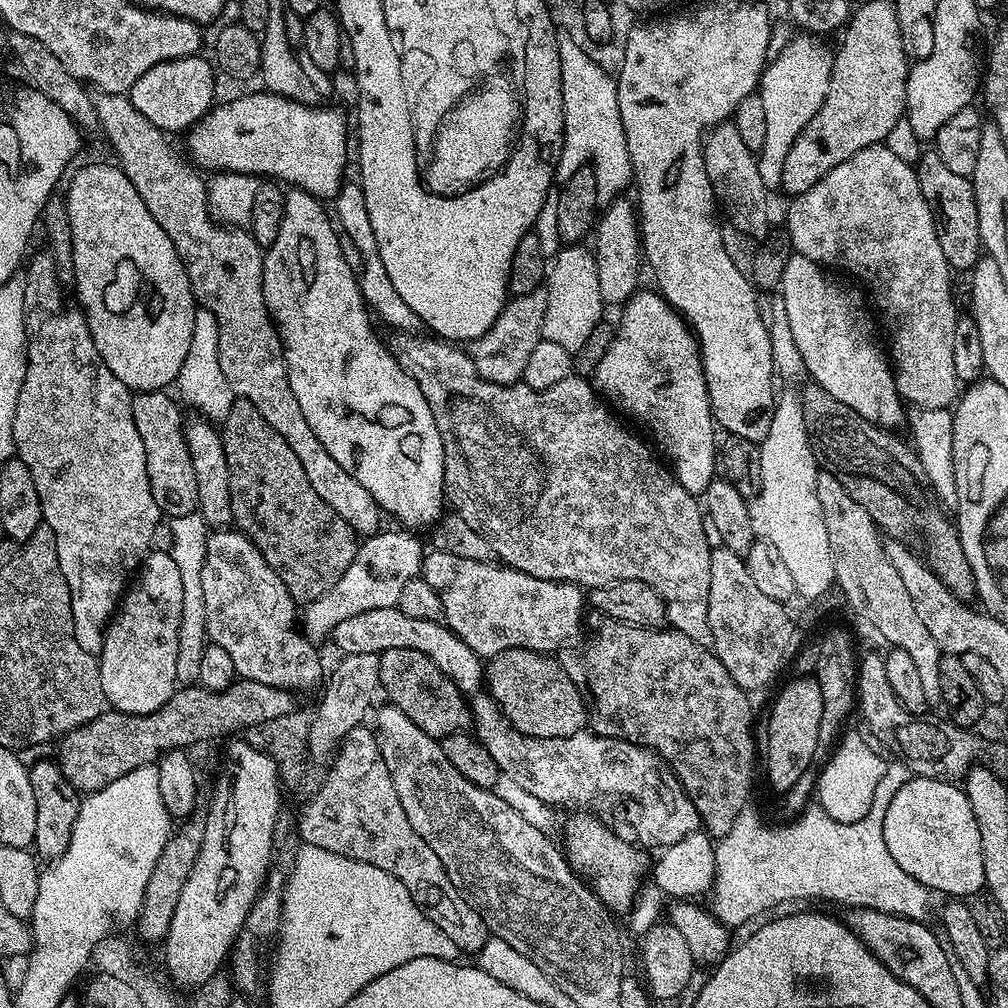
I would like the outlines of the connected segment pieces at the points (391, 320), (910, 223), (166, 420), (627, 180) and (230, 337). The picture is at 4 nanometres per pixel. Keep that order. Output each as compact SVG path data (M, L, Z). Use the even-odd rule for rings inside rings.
M345 182L340 188L340 193L334 197L334 220L342 233L343 239L352 243L354 251L360 255L360 268L358 279L360 281L360 292L364 295L364 303L370 309L371 315L377 321L396 328L400 334L416 334L421 331L422 325L418 314L402 302L402 297L398 295L398 290L394 290L394 282L386 274L386 265L382 263L382 254L378 254L378 241L374 239L374 229L370 227L370 214L366 214L366 198L359 183ZM348 239L348 240L347 240ZM377 316L377 317L376 317Z
M881 142L858 150L858 154L830 170L826 178L814 182L810 190L791 197L786 231L795 255L810 258L828 270L841 268L868 283L892 339L890 363L900 399L909 405L916 404L912 406L920 410L948 410L955 405L962 388L958 374L954 374L954 326L958 311L952 302L950 269L942 246L938 246L932 211L922 198L915 167L888 146Z
M164 390L135 393L132 413L134 426L138 426L138 438L142 438L142 446L146 450L146 478L150 478L150 494L154 494L154 502L158 502L161 513L171 518L197 511L200 503L194 462L190 462L190 450L184 441L186 420L180 417L181 405L175 399L172 401L168 394Z
M564 30L557 31L556 41L558 42L558 58L560 59L560 69L562 70L562 102L564 103L564 145L560 151L560 156L557 158L554 165L554 176L557 181L563 182L569 180L576 171L585 167L590 162L592 169L592 177L596 183L596 199L600 202L611 202L621 195L620 192L624 187L633 183L634 177L632 175L632 163L630 162L630 154L628 153L628 147L626 146L626 134L624 133L624 127L622 126L622 118L618 114L618 94L616 93L616 81L600 64L595 64L582 49L576 45L576 40L570 33L564 32Z
M100 94L95 97L94 103L96 106L96 123L101 129L104 127L104 132L108 135L113 150L116 151L117 158L115 157L115 159L118 161L119 167L123 168L126 178L130 178L130 182L134 182L134 190L138 190L138 194L142 194L142 202L146 202L146 210L150 210L150 214L154 214L154 222L158 222L158 226L162 226L162 230L166 230L166 238L170 238L170 242L174 242L174 250L178 250L178 258L182 258L182 266L186 266L186 274L190 278L190 286L192 293L196 295L197 305L203 311L214 314L214 318L218 322L218 366L222 366L222 375L226 377L226 382L230 382L233 393L239 399L254 402L254 407L262 413L262 418L266 418L266 422L270 422L270 426L274 426L274 430L278 430L278 434L282 434L282 438L286 438L286 446L290 446L290 450L294 450L295 456L298 457L298 462L302 462L302 470L306 470L306 478L310 478L310 486L314 486L318 498L322 498L322 502L326 502L326 506L330 506L330 510L334 510L334 514L338 514L338 518L342 518L342 522L349 524L357 537L367 538L376 535L382 528L382 524L380 524L382 510L374 502L370 490L366 490L366 486L362 486L362 482L358 482L358 478L350 478L350 474L346 474L346 470L342 470L342 466L338 466L338 462L334 462L334 458L330 458L326 446L322 446L322 442L318 442L318 438L314 438L314 430L310 430L310 425L306 422L306 414L302 414L302 406L298 406L298 398L294 398L294 390L290 390L290 378L288 377L288 367L284 361L284 348L280 344L280 333L277 332L275 324L272 323L272 317L268 315L268 307L264 301L262 274L264 273L265 249L258 246L258 242L252 237L251 231L240 226L225 226L214 219L212 213L208 211L208 185L205 177L187 163L185 163L186 165L183 164L181 158L168 145L169 137L150 122L146 122L146 118L142 118L142 114L138 114L138 110L134 110L134 106L128 101L127 95Z

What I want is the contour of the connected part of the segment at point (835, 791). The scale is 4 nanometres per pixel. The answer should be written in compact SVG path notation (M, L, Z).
M858 733L841 735L824 764L828 765L818 772L818 776L824 779L824 798L818 802L819 807L830 814L830 818L843 824L858 822L874 802L874 790L878 790L878 782L882 782L885 763L885 757L880 757Z

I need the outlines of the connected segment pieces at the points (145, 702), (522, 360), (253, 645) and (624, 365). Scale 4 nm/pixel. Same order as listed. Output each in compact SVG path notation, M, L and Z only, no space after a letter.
M149 551L120 597L99 654L102 690L117 712L145 716L162 706L178 687L178 630L182 622L182 574L171 551Z
M538 287L530 294L512 296L505 303L498 318L494 318L494 326L490 326L490 330L486 330L486 334L475 340L470 348L472 361L482 378L495 384L514 384L523 377L530 353L542 338L540 327L542 318L546 318L547 301L547 291Z
M239 530L209 531L206 542L206 558L202 562L202 602L206 602L206 630L209 641L218 643L230 654L237 677L254 682L266 682L266 686L285 688L287 692L301 694L307 688L321 683L326 667L316 653L317 645L304 637L298 627L298 604L282 586L282 578L262 558L252 541Z
M637 291L636 295L631 296L628 303L623 305L621 312L624 313L620 316L620 325L615 325L610 350L602 354L602 362L598 362L596 367L594 387L617 413L625 417L628 415L629 421L637 420L652 431L657 444L655 447L670 465L677 482L691 496L700 498L703 497L706 486L710 486L710 482L718 476L718 428L712 418L712 407L700 357L700 342L688 321L664 301L659 291L651 291Z

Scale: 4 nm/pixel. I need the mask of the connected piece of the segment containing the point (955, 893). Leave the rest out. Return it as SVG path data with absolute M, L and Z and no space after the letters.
M921 776L906 782L906 786L902 786L898 794L894 794L890 810L886 810L882 834L894 862L898 862L898 866L902 866L906 874L922 882L933 893L945 892L943 895L948 898L967 898L975 896L984 888L982 838L978 834L978 822L974 822L974 810L970 810L970 800L966 798L959 783Z

